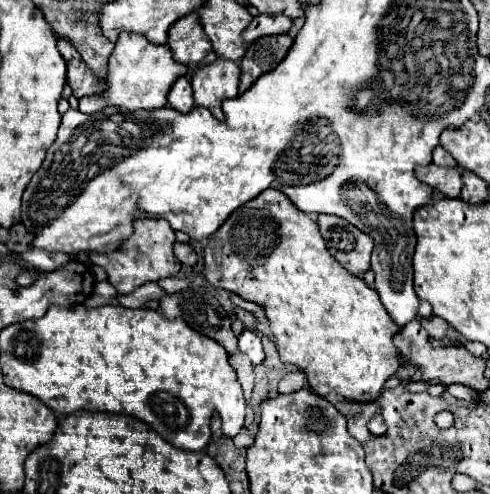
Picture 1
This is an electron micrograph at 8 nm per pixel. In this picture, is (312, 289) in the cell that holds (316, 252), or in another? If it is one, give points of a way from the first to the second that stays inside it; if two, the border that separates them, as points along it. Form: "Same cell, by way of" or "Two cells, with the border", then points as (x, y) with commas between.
Same cell, by way of (313, 269)

